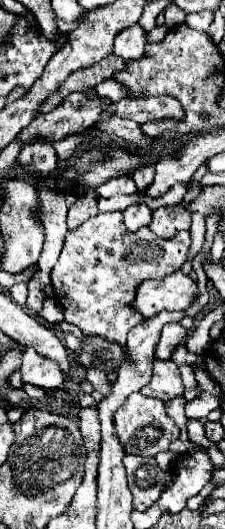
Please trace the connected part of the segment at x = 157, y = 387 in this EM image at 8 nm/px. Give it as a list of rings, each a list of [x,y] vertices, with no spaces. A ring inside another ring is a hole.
[[[154,360],[152,380],[140,392],[144,396],[154,396],[160,400],[170,400],[178,394],[184,394],[178,366],[172,360]]]

